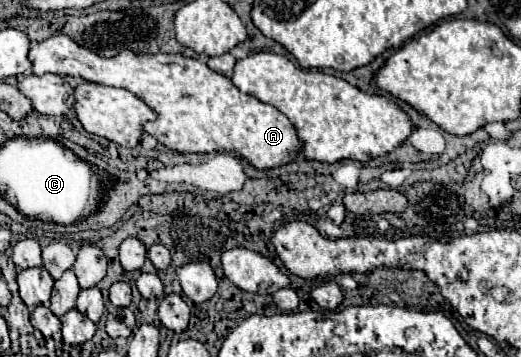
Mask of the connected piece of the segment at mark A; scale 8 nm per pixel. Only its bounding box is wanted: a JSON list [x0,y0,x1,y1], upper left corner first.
[29,34,303,170]

